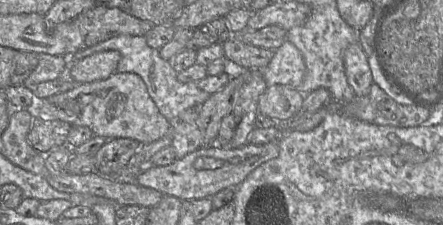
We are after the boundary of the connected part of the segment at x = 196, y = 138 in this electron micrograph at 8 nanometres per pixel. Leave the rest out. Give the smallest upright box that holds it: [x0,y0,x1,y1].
[170,105,206,158]

